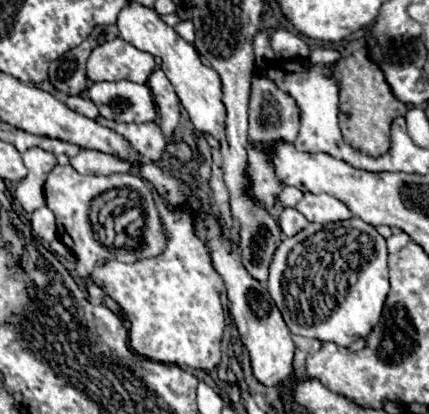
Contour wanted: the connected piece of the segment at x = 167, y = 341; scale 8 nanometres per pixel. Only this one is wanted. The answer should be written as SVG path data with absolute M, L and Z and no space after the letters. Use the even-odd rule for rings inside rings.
M155 192L153 196L163 220L163 228L169 232L167 250L157 258L143 258L135 264L103 260L93 270L93 282L101 286L115 302L119 302L125 318L129 318L129 342L135 354L155 362L171 362L199 370L213 370L221 360L221 338L225 330L225 312L219 300L219 290L223 288L221 276L213 270L205 244L193 234L193 214L189 210L171 212Z

